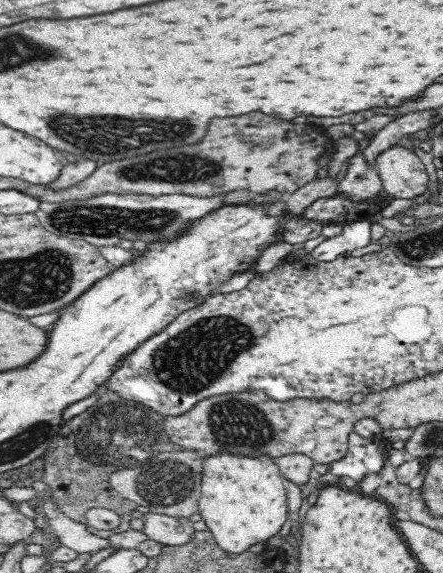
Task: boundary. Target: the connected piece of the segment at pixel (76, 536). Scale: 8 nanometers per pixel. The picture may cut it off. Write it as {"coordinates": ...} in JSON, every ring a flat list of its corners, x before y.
{"coordinates":[[51,495,44,498,42,509,45,517,48,517,53,535,62,546,66,546,80,554,100,551,109,544,106,538,90,534,86,531,84,525,69,518,56,505,55,499]]}

